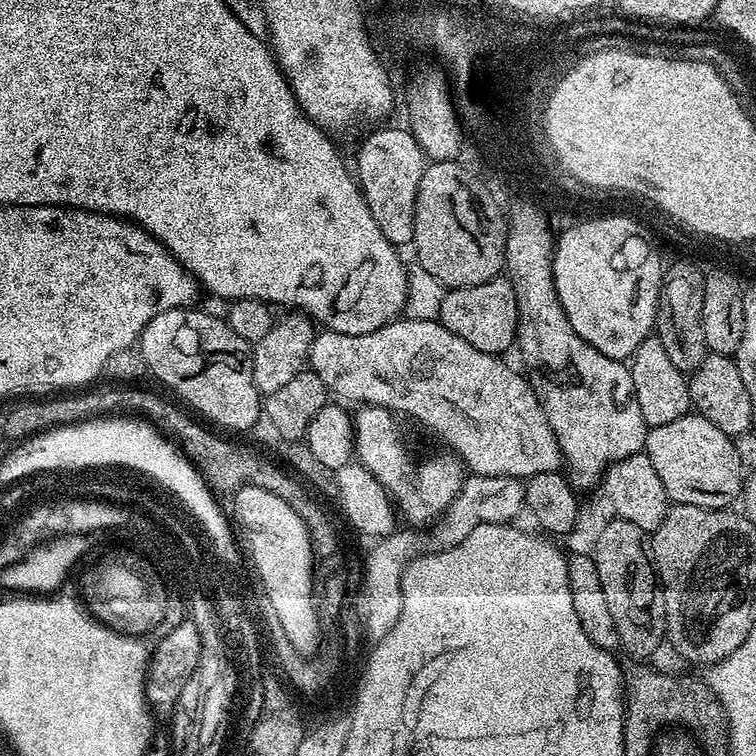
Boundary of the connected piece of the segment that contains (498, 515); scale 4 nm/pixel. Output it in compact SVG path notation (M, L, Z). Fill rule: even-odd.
M472 474L465 479L462 490L454 498L444 515L431 525L428 536L432 552L445 552L462 542L470 530L479 524L512 524L519 512L525 511L524 485L517 477L499 474Z

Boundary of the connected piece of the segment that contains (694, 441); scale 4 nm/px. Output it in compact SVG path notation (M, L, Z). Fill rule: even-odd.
M689 414L682 418L674 418L674 422L666 422L662 426L648 429L648 437L644 443L644 455L650 458L658 478L662 478L662 486L666 486L666 494L672 504L693 504L703 508L728 508L737 503L746 479L745 469L738 458L738 450L733 437L722 434L714 422L699 414Z

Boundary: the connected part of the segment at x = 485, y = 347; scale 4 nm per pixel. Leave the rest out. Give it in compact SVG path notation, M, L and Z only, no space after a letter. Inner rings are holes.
M501 274L490 282L482 282L482 286L447 289L438 319L446 330L450 330L450 334L458 334L458 338L470 342L474 350L500 356L516 344L518 298L514 294L514 286L507 275Z

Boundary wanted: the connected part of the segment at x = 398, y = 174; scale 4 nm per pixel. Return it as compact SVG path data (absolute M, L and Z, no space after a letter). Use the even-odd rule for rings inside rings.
M407 127L380 128L372 132L360 144L354 172L358 177L360 191L364 193L374 214L374 222L392 244L411 245L414 234L414 210L418 198L418 182L426 167L426 157Z

